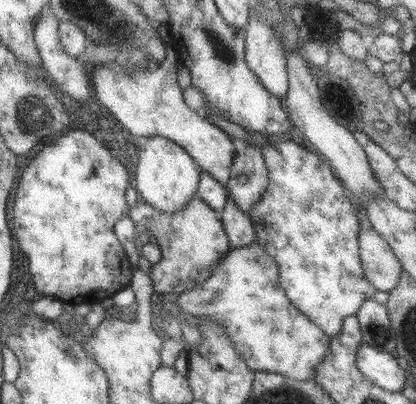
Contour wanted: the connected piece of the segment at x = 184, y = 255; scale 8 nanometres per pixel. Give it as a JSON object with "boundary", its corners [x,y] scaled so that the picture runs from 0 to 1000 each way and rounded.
{"boundary":[[[476,483],[433,525],[409,530],[346,502],[315,510],[308,537],[317,537],[329,557],[356,569],[365,594],[389,614],[389,646],[361,661],[375,733],[397,725],[438,728],[476,710],[512,683],[514,668],[558,616],[524,525]]]}

